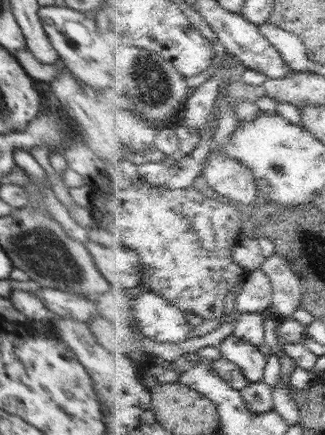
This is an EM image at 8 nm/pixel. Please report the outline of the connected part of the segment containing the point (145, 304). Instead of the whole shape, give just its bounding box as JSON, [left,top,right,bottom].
[134,290,194,343]

